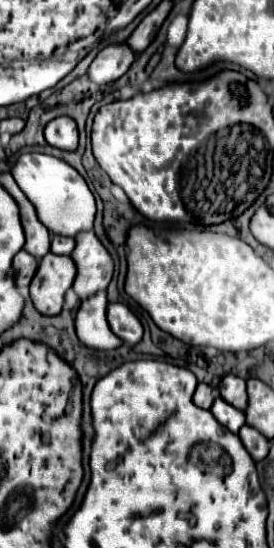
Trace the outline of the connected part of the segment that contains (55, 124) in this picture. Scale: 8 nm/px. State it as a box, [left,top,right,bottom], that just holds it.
[44,116,78,150]

